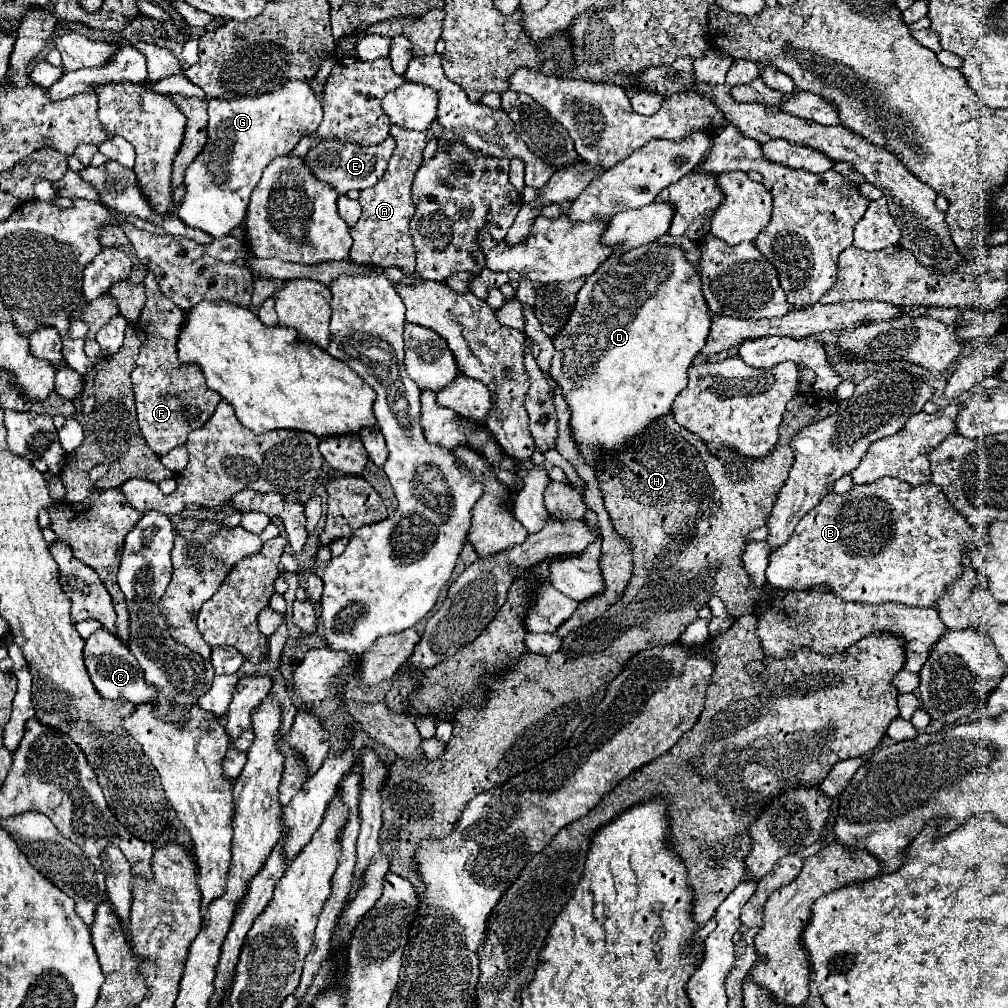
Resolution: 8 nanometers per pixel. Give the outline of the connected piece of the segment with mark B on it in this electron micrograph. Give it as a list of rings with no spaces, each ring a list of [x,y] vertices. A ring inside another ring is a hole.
[[[879,478],[877,482],[871,484],[857,484],[853,486],[847,494],[837,494],[837,492],[829,492],[821,504],[817,504],[813,510],[809,510],[801,522],[797,524],[793,536],[777,550],[771,552],[769,556],[769,568],[767,568],[767,582],[775,588],[783,588],[783,590],[813,590],[817,586],[827,586],[829,592],[837,594],[839,598],[847,600],[847,602],[863,602],[863,604],[881,604],[881,602],[897,602],[897,604],[905,604],[905,606],[933,606],[935,600],[941,596],[943,588],[947,588],[953,580],[957,580],[963,572],[963,552],[969,546],[977,546],[977,544],[985,544],[985,536],[979,532],[973,532],[973,528],[969,528],[967,520],[961,516],[959,510],[953,508],[953,504],[945,498],[945,494],[935,486],[935,484],[921,484],[921,486],[913,486],[907,484],[903,480],[897,478]]]

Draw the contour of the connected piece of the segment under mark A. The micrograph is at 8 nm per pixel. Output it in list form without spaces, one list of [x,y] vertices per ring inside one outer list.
[[[393,124],[391,136],[395,138],[397,148],[395,148],[395,156],[389,160],[387,172],[375,186],[359,192],[359,204],[363,206],[363,214],[359,222],[351,228],[353,246],[351,246],[349,258],[357,264],[371,264],[371,266],[383,266],[383,268],[399,266],[405,272],[413,274],[415,272],[415,248],[407,232],[409,220],[415,212],[413,202],[411,202],[411,182],[421,164],[421,154],[425,148],[425,132],[407,130],[407,128],[399,128],[397,124]]]

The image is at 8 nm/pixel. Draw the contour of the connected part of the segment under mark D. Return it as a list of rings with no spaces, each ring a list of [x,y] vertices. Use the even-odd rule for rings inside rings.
[[[651,242],[647,246],[635,248],[633,252],[627,252],[625,256],[611,256],[607,258],[583,284],[583,288],[577,294],[577,302],[569,314],[567,324],[555,334],[553,338],[553,360],[551,360],[551,368],[549,374],[553,376],[553,380],[557,380],[557,384],[561,386],[563,398],[567,400],[567,408],[569,408],[569,430],[571,430],[571,440],[577,446],[579,458],[585,460],[585,464],[589,464],[595,472],[601,470],[601,464],[607,460],[609,454],[621,452],[625,450],[637,436],[641,436],[647,426],[655,420],[659,420],[661,416],[671,412],[671,404],[675,400],[675,396],[687,386],[687,368],[691,366],[691,360],[699,354],[699,350],[705,346],[707,342],[707,334],[709,334],[709,326],[711,326],[711,312],[707,308],[707,302],[703,298],[701,292],[701,278],[699,272],[691,268],[691,264],[687,264],[685,254],[681,252],[681,248],[661,248],[661,244]]]

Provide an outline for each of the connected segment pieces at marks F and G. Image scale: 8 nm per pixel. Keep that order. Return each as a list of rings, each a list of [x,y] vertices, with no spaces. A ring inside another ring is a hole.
[[[151,272],[145,276],[145,290],[147,302],[135,324],[135,332],[141,338],[141,350],[137,358],[137,368],[131,372],[131,380],[135,392],[139,430],[147,446],[157,456],[163,456],[171,448],[185,444],[187,434],[191,430],[201,428],[211,418],[221,396],[207,388],[203,372],[197,366],[185,366],[179,362],[175,344],[177,332],[181,330],[185,316],[181,308],[173,304],[173,300],[163,296]]]
[[[291,80],[289,84],[283,84],[275,92],[267,92],[255,98],[241,98],[241,100],[221,100],[221,98],[211,98],[207,100],[209,104],[209,124],[207,124],[207,144],[203,150],[197,154],[197,158],[187,166],[185,170],[185,194],[181,202],[177,204],[177,216],[183,220],[189,228],[199,228],[213,238],[227,236],[235,226],[241,224],[241,220],[247,214],[247,204],[253,188],[261,180],[263,168],[275,158],[289,154],[297,142],[303,136],[309,136],[317,130],[317,126],[323,120],[323,108],[311,90],[307,82],[301,80]]]

